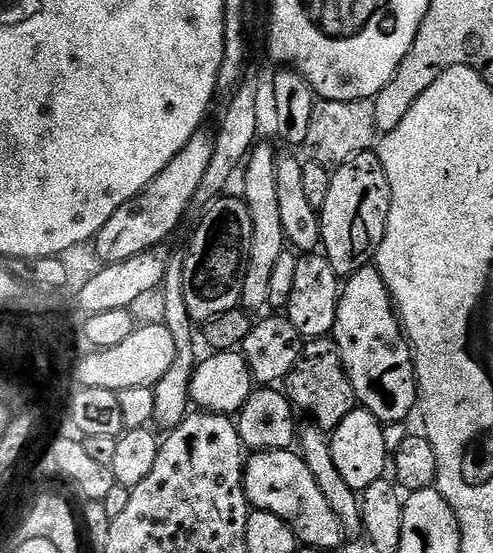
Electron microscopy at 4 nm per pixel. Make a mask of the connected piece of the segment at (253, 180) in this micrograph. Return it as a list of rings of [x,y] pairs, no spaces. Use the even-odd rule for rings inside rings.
[[[257,144],[249,151],[248,159],[243,166],[245,172],[245,194],[243,201],[251,216],[251,252],[245,269],[245,279],[241,289],[240,305],[250,312],[266,309],[271,296],[271,276],[279,256],[287,249],[287,241],[279,216],[278,185],[276,184],[276,162],[278,151],[269,146]]]

